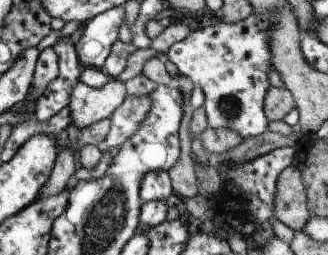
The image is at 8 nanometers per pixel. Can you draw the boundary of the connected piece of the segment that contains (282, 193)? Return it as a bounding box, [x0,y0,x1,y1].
[275,165,311,232]

